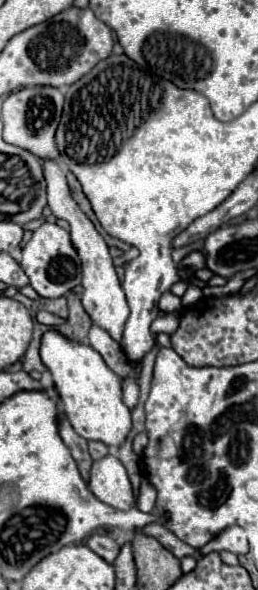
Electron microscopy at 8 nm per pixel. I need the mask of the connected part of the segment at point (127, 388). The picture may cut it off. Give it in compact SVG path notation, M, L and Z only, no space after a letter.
M126 378L122 380L122 392L124 392L124 404L134 410L134 406L138 404L138 394L140 394L140 388L138 388L138 382L134 378Z

